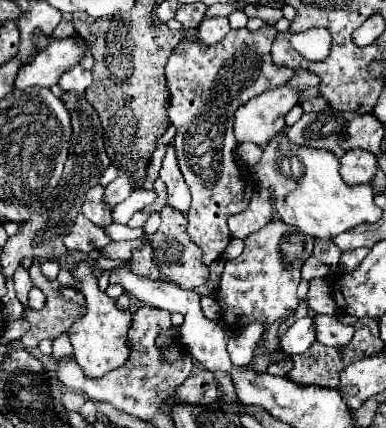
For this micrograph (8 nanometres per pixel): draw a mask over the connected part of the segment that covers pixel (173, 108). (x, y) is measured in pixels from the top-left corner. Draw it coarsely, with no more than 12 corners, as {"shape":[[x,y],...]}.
{"shape":[[276,29],[182,41],[166,65],[174,149],[204,265],[256,189],[234,111],[304,71]]}

